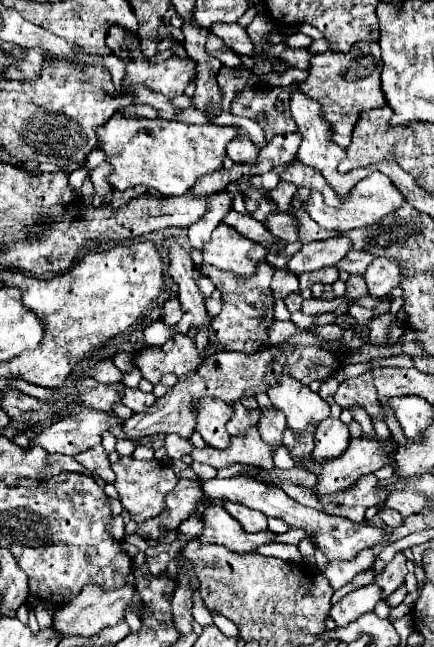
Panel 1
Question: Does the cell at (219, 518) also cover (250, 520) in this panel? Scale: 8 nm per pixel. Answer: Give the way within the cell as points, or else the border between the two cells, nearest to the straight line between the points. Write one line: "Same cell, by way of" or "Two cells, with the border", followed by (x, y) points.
Two cells, with the border (222, 503), (223, 507), (225, 508), (225, 511), (228, 511), (229, 515), (232, 515), (233, 519), (236, 519), (246, 532), (255, 534), (267, 530)

